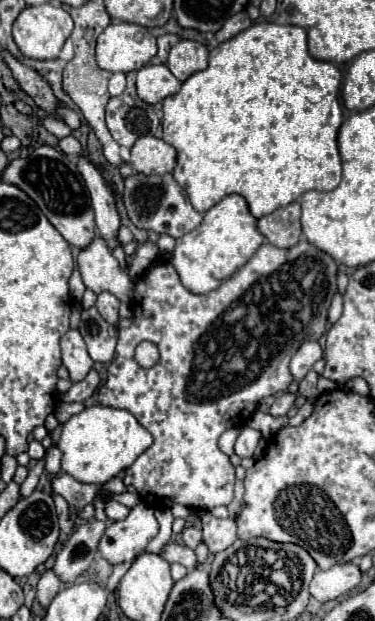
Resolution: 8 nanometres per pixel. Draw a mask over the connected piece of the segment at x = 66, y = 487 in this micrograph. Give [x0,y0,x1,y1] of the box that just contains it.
[52,473,98,509]

